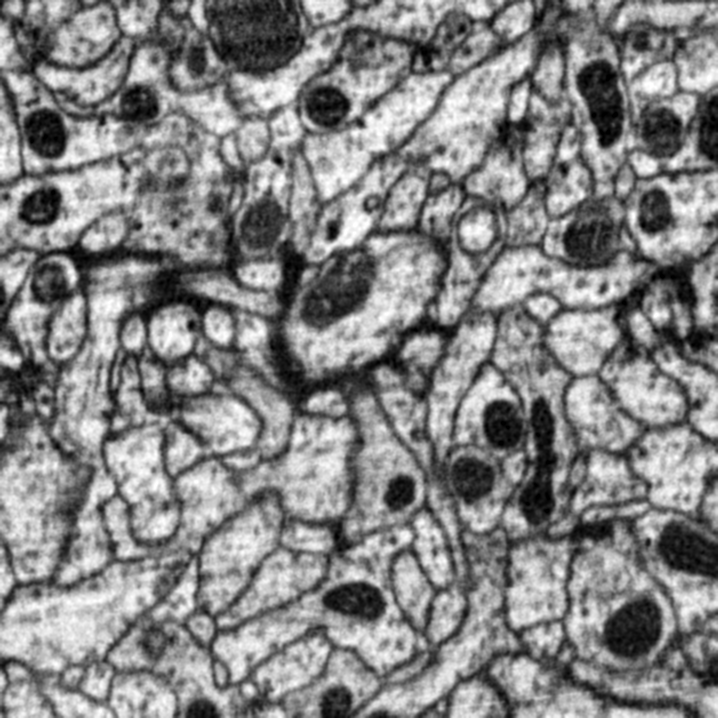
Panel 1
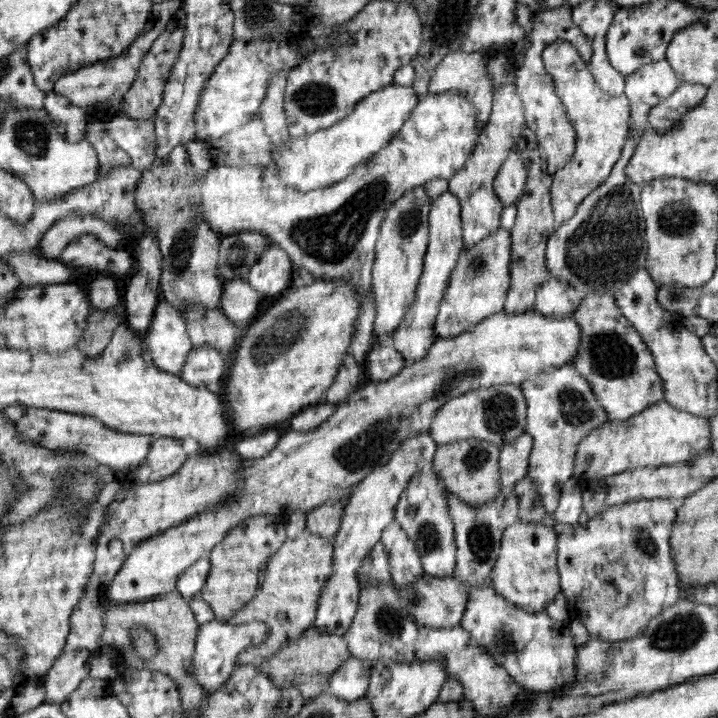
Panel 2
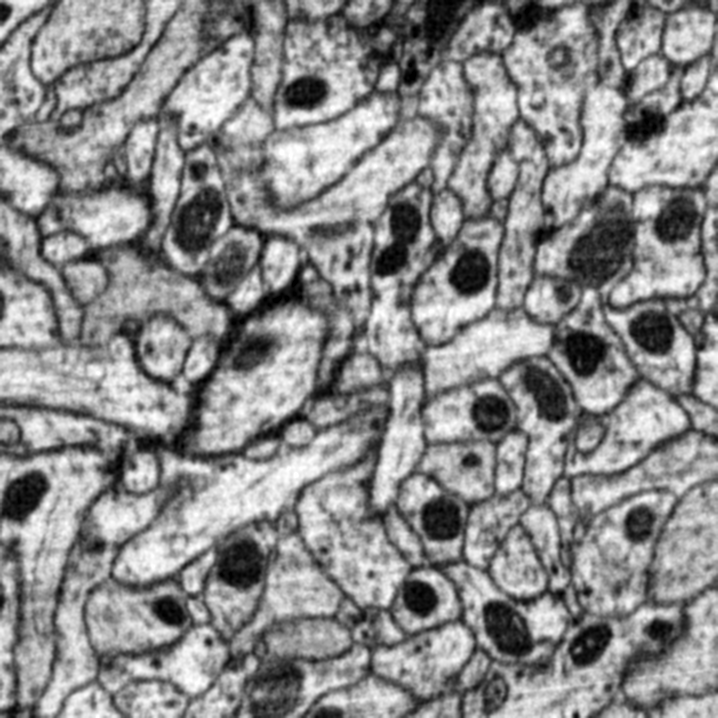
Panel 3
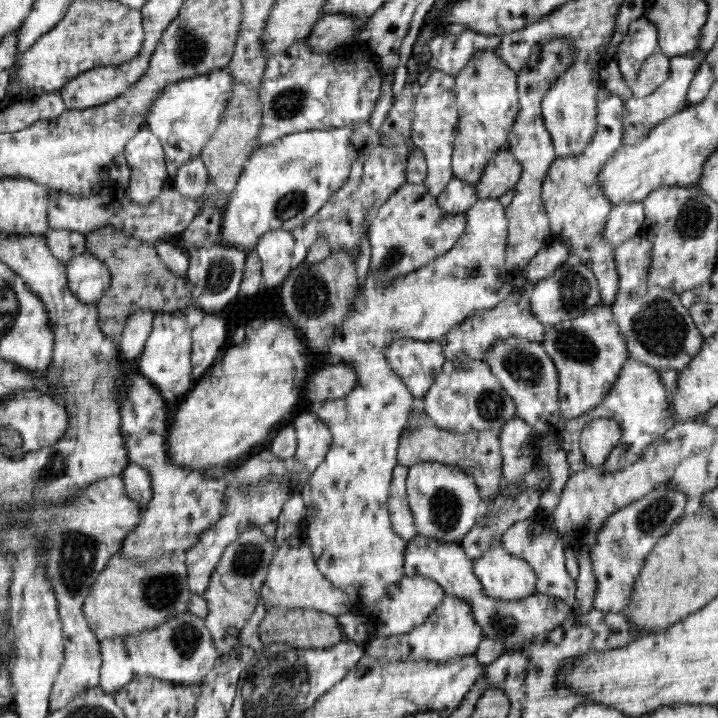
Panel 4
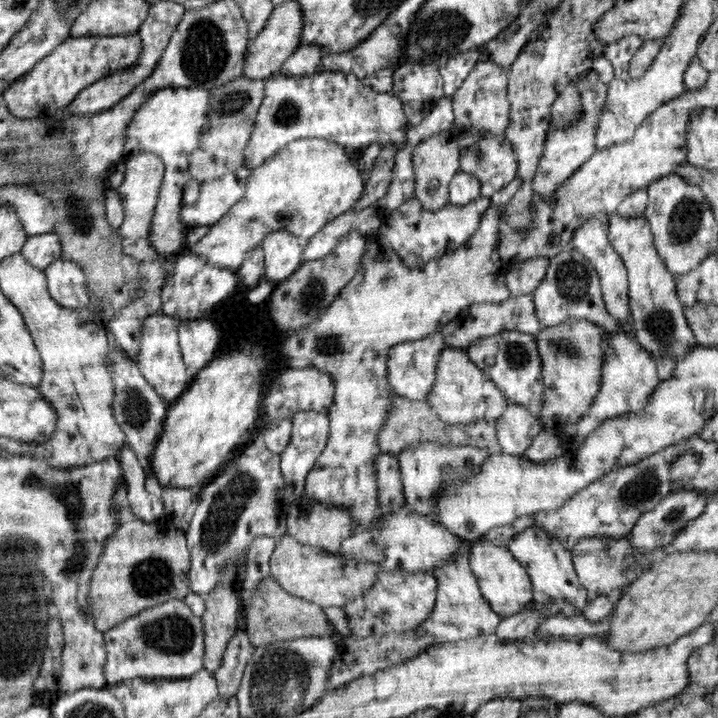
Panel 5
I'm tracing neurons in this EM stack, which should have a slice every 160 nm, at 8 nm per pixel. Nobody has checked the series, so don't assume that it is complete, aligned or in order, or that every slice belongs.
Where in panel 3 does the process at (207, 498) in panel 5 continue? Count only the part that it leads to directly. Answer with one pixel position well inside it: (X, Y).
(191, 579)

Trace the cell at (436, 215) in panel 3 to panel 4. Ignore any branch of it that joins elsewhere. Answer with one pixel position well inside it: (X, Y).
(457, 197)

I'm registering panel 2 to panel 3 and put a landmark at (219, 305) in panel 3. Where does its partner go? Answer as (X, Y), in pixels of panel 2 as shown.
(218, 306)

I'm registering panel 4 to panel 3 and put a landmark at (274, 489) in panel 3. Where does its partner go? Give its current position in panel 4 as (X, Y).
(282, 483)

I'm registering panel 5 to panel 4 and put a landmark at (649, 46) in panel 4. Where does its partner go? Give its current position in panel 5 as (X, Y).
(640, 38)

